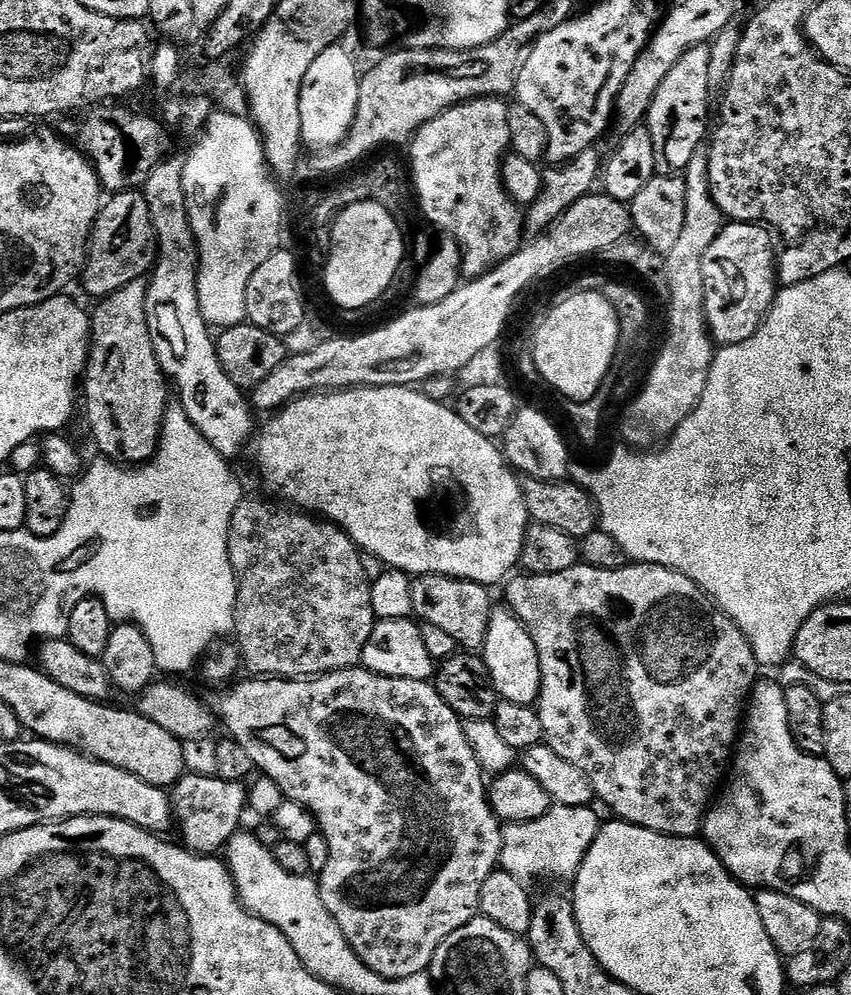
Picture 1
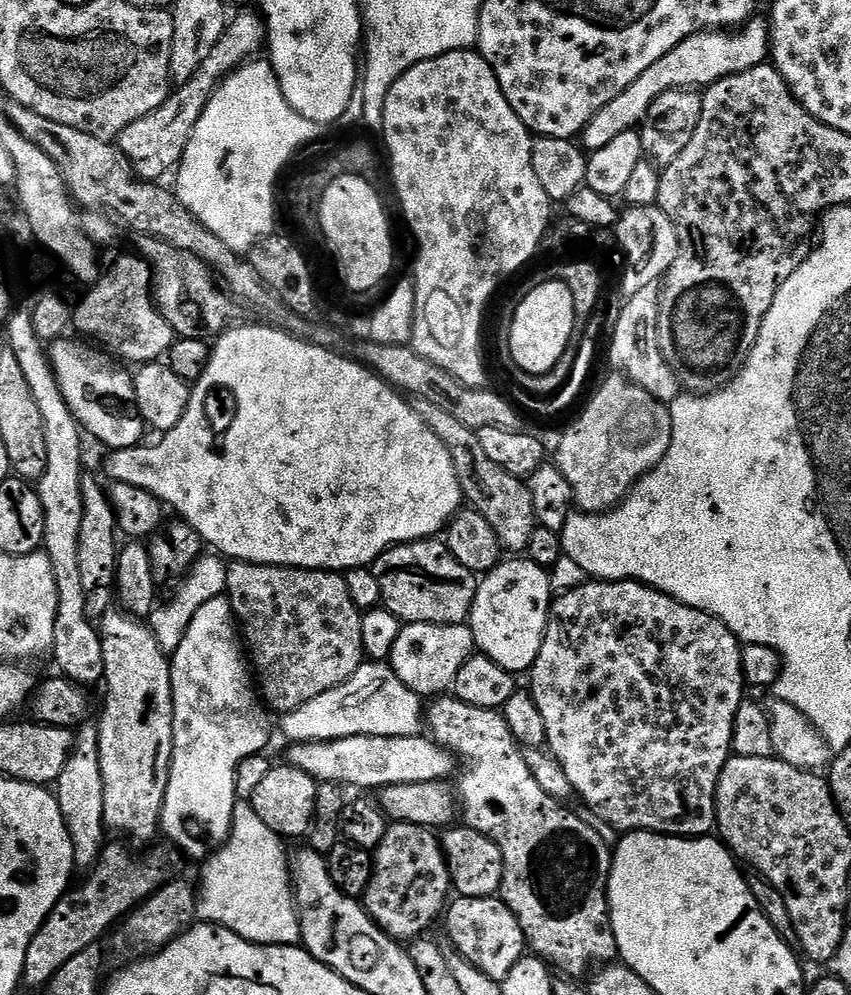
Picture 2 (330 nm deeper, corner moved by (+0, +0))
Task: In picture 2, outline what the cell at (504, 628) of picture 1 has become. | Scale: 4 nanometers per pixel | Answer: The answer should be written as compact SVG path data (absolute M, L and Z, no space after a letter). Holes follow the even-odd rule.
M508 558L479 581L470 627L476 648L513 674L527 673L544 645L554 603L549 569L530 558Z

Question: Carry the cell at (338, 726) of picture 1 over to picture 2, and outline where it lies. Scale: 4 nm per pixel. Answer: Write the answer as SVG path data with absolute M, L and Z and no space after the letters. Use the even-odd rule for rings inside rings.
M396 822L389 827L383 844L375 849L372 881L362 903L372 920L393 940L412 942L445 915L453 892L452 869L441 837L433 829Z

